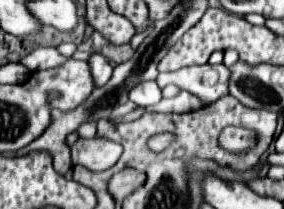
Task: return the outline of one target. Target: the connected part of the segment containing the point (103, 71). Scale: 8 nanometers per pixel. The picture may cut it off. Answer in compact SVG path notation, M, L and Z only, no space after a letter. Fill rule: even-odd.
M101 54L90 58L90 68L92 68L92 76L96 80L96 86L104 86L104 82L111 78L113 73L113 67L109 60ZM92 62L96 62L96 64L92 64Z

